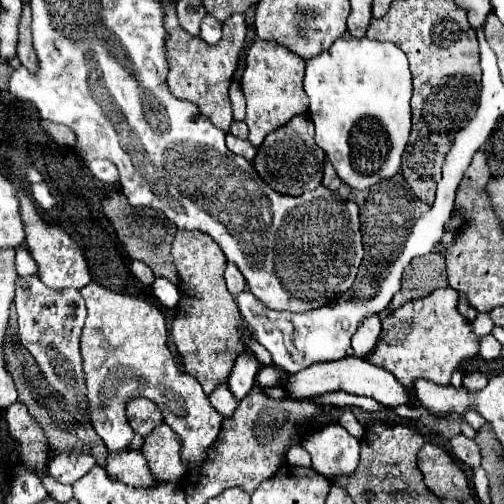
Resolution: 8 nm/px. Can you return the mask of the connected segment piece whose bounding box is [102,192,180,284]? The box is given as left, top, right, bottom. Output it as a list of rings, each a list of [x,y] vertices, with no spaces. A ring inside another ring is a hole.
[[[122,192],[110,194],[102,202],[102,208],[104,208],[104,216],[112,222],[118,240],[124,244],[126,254],[132,260],[140,260],[140,262],[148,264],[156,278],[168,278],[174,284],[180,282],[178,270],[176,270],[176,266],[172,262],[172,256],[170,256],[170,244],[172,244],[174,234],[176,234],[178,228],[172,222],[168,222],[168,218],[164,218],[164,214],[160,214],[152,208],[134,208],[134,206],[130,206]]]

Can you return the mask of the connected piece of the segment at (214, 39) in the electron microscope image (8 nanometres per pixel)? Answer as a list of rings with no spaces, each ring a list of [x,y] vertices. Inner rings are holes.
[[[206,14],[200,24],[200,38],[208,44],[218,44],[220,36],[222,36],[222,24],[216,22],[216,18],[212,18],[210,14]]]

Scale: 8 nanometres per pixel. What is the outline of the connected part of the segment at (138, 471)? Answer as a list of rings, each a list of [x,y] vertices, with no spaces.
[[[138,450],[110,452],[106,456],[106,472],[108,472],[108,476],[112,476],[128,486],[156,486],[156,484],[160,484],[152,476],[146,458]]]

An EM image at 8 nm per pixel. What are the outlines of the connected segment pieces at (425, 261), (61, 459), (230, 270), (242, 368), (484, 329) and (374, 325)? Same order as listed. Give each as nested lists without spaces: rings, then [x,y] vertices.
[[[430,252],[426,256],[414,258],[402,274],[402,288],[394,294],[388,312],[400,308],[402,304],[424,298],[438,288],[446,288],[446,262],[438,252]]]
[[[60,452],[50,460],[50,474],[62,482],[62,484],[74,484],[78,478],[82,478],[96,460],[90,454],[78,454],[78,452]]]
[[[228,262],[224,278],[226,278],[228,292],[230,292],[232,296],[238,296],[238,294],[240,294],[240,292],[246,288],[246,280],[244,280],[244,276],[240,274],[240,270],[238,270],[238,268],[236,268],[232,262]]]
[[[244,350],[236,358],[230,378],[228,378],[228,386],[230,386],[232,394],[236,396],[236,400],[242,400],[252,390],[256,374],[258,374],[258,366],[260,366],[260,362],[250,350]]]
[[[480,314],[480,316],[472,322],[472,332],[474,332],[476,336],[486,336],[486,334],[492,332],[492,328],[494,328],[494,322],[490,320],[488,314]]]
[[[370,314],[356,330],[356,334],[352,336],[352,350],[356,356],[366,356],[368,352],[372,352],[376,348],[378,336],[380,336],[380,318],[376,314]]]

